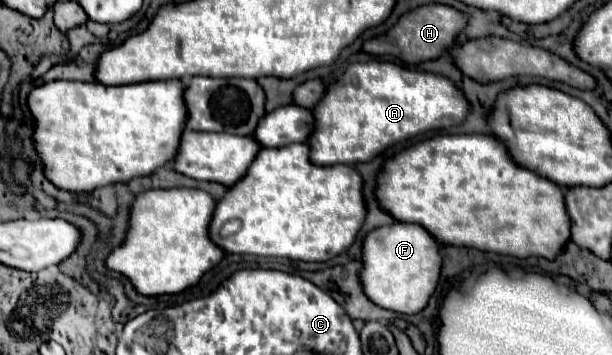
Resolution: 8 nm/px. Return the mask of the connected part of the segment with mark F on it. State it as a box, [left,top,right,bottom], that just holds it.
[360,222,444,314]

